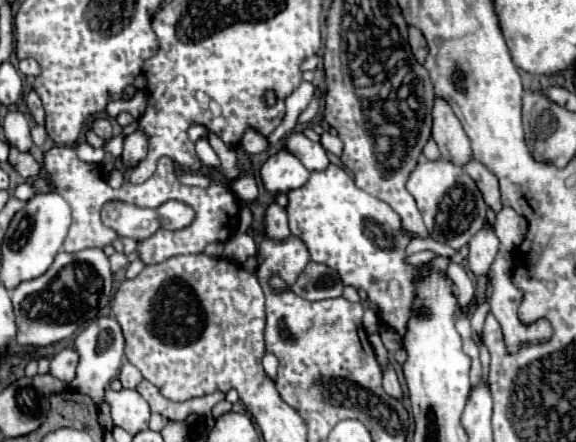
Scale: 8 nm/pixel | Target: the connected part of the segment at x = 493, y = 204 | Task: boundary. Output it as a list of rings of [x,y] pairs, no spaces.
[[[472,158],[472,160],[464,166],[464,170],[472,176],[472,180],[476,180],[478,188],[480,188],[482,194],[484,194],[486,204],[488,204],[494,212],[500,212],[502,202],[500,202],[500,188],[498,188],[496,176],[494,176],[482,162],[478,162],[476,158]]]

